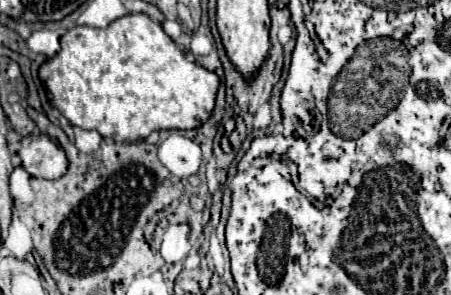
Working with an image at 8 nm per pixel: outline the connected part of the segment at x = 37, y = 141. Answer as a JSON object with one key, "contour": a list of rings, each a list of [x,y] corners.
{"contour":[[[44,133],[24,137],[18,157],[22,159],[22,167],[38,179],[60,179],[68,167],[62,147]]]}

